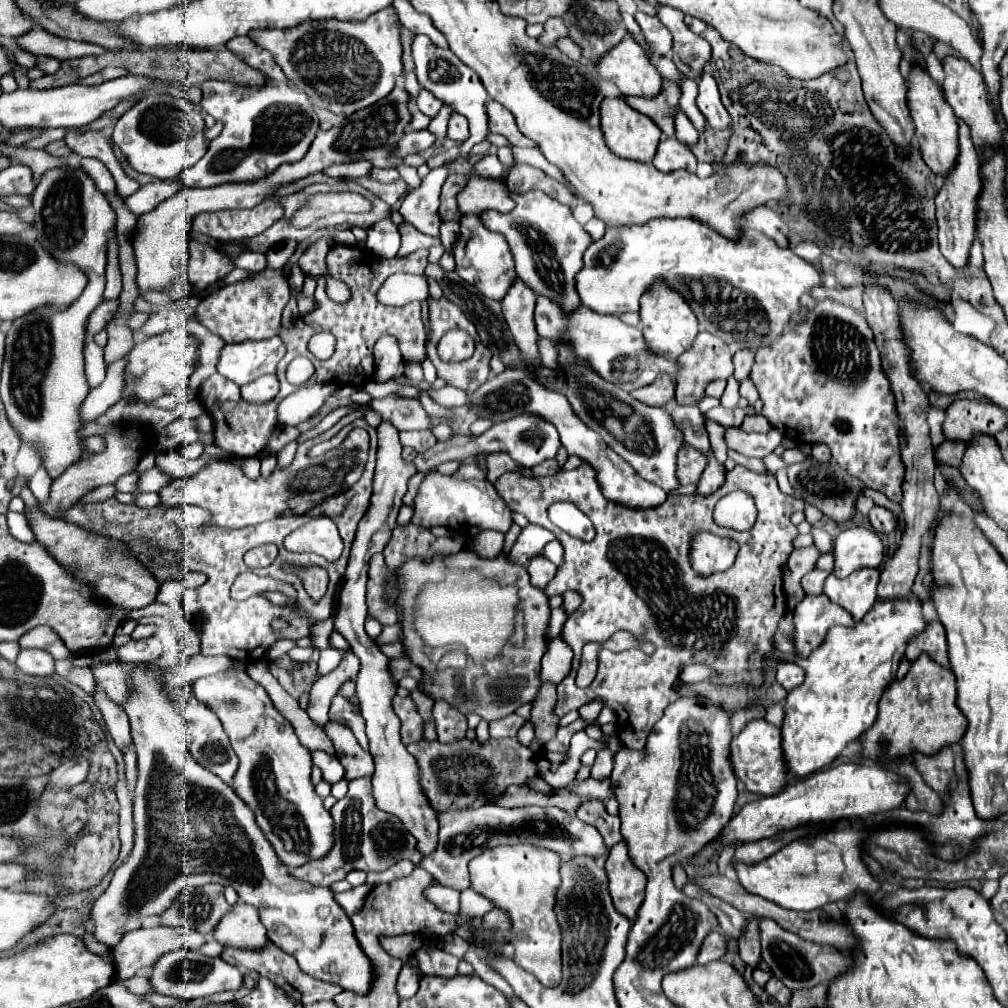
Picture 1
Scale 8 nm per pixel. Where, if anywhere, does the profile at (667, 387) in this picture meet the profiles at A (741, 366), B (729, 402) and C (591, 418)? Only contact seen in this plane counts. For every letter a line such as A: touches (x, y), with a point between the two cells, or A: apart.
A: apart
B: apart
C: touches (643, 402)

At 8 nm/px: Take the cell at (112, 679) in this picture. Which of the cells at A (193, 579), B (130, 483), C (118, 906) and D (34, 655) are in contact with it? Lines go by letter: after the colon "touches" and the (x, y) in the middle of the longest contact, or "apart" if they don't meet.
A: apart
B: apart
C: touches (129, 685)
D: apart

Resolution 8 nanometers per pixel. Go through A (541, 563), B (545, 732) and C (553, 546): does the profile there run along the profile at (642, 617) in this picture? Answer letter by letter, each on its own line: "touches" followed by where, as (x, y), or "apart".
A: touches (551, 578)
B: touches (556, 703)
C: touches (563, 551)

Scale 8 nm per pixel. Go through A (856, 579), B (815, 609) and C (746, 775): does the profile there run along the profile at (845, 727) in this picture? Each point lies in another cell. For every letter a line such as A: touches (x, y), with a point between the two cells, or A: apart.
A: touches (866, 613)
B: touches (826, 635)
C: touches (783, 753)

